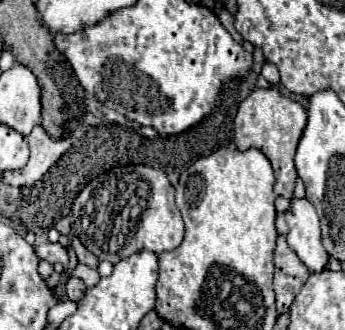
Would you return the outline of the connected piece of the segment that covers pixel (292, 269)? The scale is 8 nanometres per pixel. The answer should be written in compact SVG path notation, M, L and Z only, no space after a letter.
M285 236L277 238L275 246L275 276L273 276L273 290L275 290L275 302L277 302L277 312L289 312L291 302L299 294L301 286L307 282L309 272L305 264L297 258L297 254L287 246Z

